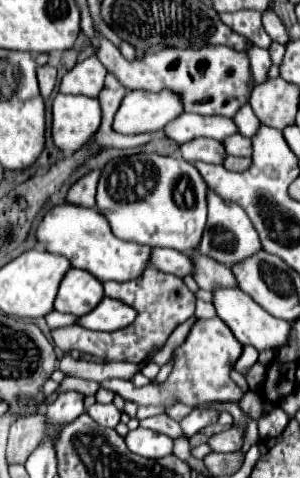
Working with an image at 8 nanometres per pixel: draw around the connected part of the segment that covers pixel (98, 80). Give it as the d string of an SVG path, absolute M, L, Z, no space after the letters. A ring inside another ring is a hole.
M91 55L63 75L59 91L71 93L71 95L97 97L99 91L103 89L105 75L107 73L105 73L105 67L101 65L101 61L95 55Z

